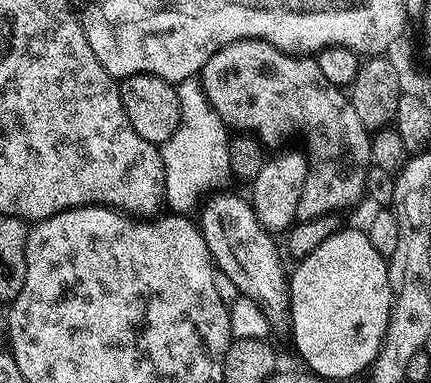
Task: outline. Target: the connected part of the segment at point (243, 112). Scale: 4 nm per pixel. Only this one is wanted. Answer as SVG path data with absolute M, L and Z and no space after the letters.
M234 41L225 47L221 47L212 57L203 64L201 70L201 80L203 83L203 94L207 96L207 102L213 107L213 111L217 111L217 115L222 119L224 125L232 130L238 131L243 135L250 135L260 141L264 147L271 145L283 145L286 141L291 141L294 137L299 137L301 152L307 159L307 174L305 175L305 187L301 191L301 203L297 203L297 218L299 221L308 221L309 219L317 219L324 217L330 213L338 214L339 209L347 209L350 205L355 205L359 200L364 200L366 187L367 169L372 166L371 163L371 139L372 134L361 123L361 119L357 119L357 111L353 111L353 103L350 96L344 90L338 89L333 83L329 83L329 79L325 79L325 75L321 75L321 67L317 67L314 59L307 55L292 55L283 53L277 47L270 45L268 41Z

